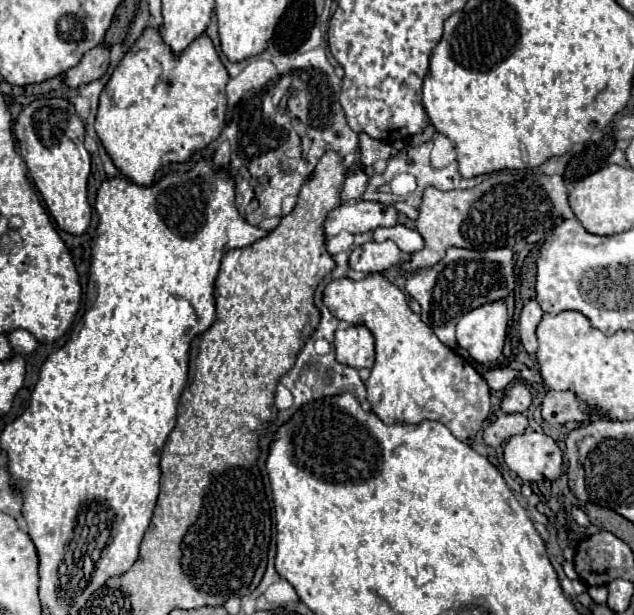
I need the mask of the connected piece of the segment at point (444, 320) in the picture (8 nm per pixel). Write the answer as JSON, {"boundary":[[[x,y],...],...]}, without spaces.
{"boundary":[[[451,247],[435,267],[411,275],[405,283],[405,291],[421,305],[421,319],[435,331],[435,335],[447,347],[455,349],[455,323],[459,317],[485,303],[503,301],[513,295],[517,287],[513,257],[515,255],[509,247],[489,251]]]}

